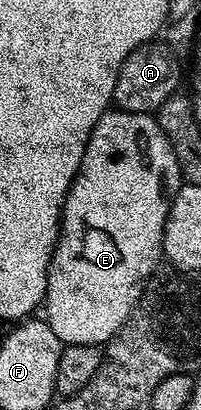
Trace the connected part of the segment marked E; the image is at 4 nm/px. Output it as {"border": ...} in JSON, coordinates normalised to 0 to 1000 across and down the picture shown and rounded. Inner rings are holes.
{"border":[[[552,263],[478,302],[478,312],[448,324],[448,339],[428,344],[418,380],[398,410],[378,420],[348,466],[328,480],[328,495],[308,510],[308,546],[289,554],[289,593],[269,598],[269,622],[249,627],[249,661],[229,666],[229,724],[219,729],[219,780],[299,820],[299,829],[333,844],[378,839],[438,839],[502,846],[542,837],[547,827],[602,805],[607,795],[647,776],[647,766],[687,744],[687,729],[716,715],[716,700],[746,685],[746,668],[811,637],[806,588],[816,585],[816,556],[826,529],[846,515],[846,493],[886,468],[886,456],[910,451],[905,412],[886,407],[886,385],[866,378],[856,351],[836,332],[796,312],[781,285],[766,278],[682,278],[632,268]]]}

